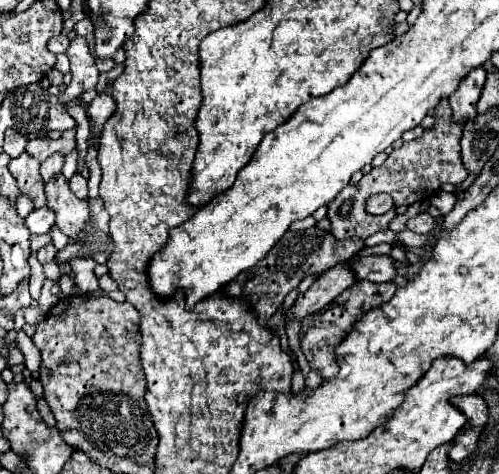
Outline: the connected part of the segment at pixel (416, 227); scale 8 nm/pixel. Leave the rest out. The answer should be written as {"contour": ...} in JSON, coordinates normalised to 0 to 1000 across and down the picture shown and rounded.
{"contour":[[[846,447],[814,468],[814,481],[834,494],[858,494],[870,481],[870,460],[858,447]]]}

